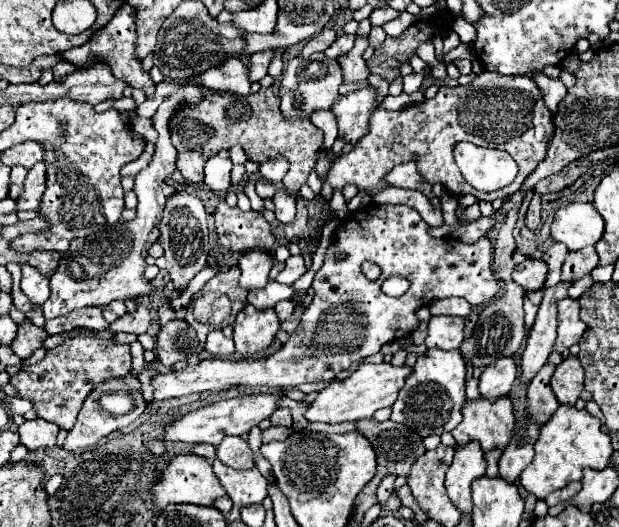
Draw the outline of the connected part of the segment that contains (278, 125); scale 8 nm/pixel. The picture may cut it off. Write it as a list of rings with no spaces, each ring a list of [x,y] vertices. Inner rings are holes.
[[[261,88],[249,96],[239,96],[235,92],[215,92],[205,90],[199,104],[179,106],[169,120],[171,142],[177,150],[177,170],[187,182],[203,182],[205,162],[219,150],[229,150],[239,144],[247,158],[263,164],[271,158],[285,156],[289,162],[289,172],[283,178],[283,188],[289,194],[299,194],[299,188],[307,182],[307,176],[315,168],[317,154],[323,146],[323,130],[319,130],[309,120],[285,120],[279,112],[279,98],[271,88]]]

